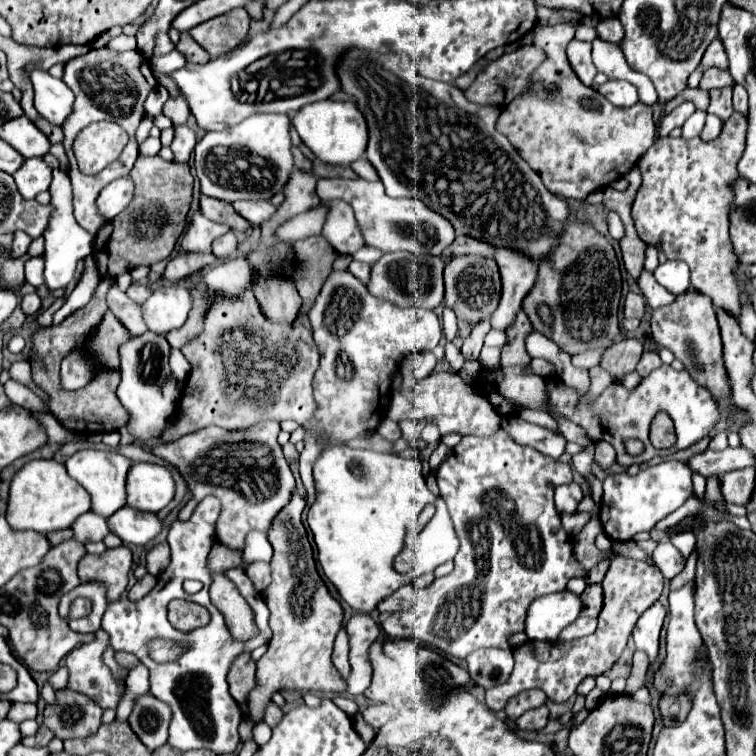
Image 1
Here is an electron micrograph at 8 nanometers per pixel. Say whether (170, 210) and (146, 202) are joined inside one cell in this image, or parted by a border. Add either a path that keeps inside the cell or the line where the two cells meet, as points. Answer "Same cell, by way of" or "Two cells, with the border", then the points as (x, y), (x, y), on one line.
Same cell, by way of (160, 202)

